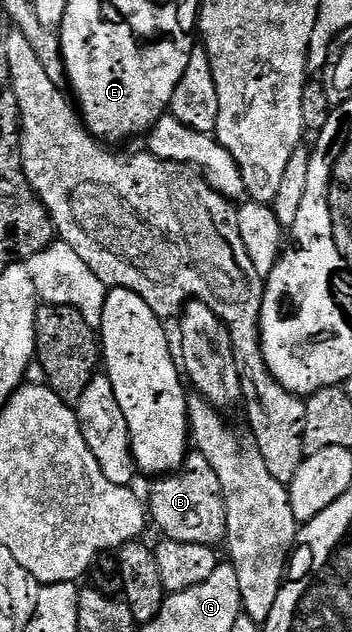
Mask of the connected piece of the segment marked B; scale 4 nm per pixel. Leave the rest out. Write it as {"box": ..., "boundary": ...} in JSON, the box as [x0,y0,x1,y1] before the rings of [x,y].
{"box":[145,453,227,548],"boundary":[[[198,453],[188,454],[183,460],[183,466],[174,473],[164,477],[155,477],[150,480],[145,494],[145,503],[149,508],[149,519],[152,524],[159,526],[160,536],[163,539],[185,542],[189,545],[203,545],[218,548],[227,538],[227,518],[223,496],[219,490],[216,475],[209,469],[209,465]]]}

